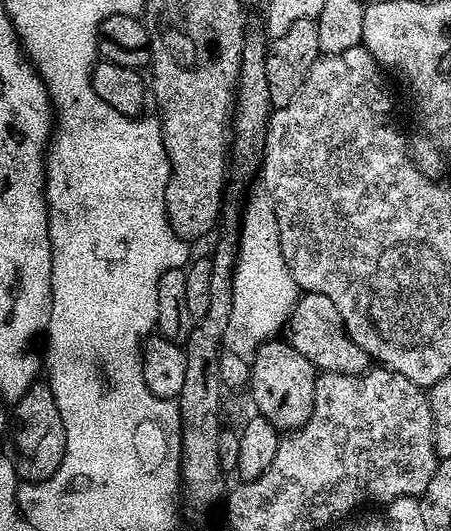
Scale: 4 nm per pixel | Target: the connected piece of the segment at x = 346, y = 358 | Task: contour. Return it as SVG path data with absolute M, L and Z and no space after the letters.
M306 292L299 297L284 327L284 334L290 346L296 348L300 356L308 356L310 363L319 371L327 374L362 374L371 369L372 359L366 355L364 348L360 348L360 344L356 344L356 340L346 334L340 312L336 312L336 304L320 292Z

